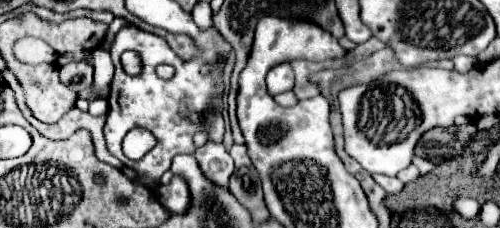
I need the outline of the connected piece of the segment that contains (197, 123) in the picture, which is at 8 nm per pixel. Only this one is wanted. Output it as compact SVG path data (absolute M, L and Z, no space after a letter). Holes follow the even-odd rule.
M136 26L122 28L110 44L110 54L112 54L116 72L114 72L114 78L110 84L110 94L108 94L110 112L108 112L108 120L104 126L106 144L108 144L108 150L124 166L128 166L144 176L142 180L136 180L136 182L140 182L148 188L154 188L154 184L160 180L160 176L170 168L174 156L192 154L192 150L194 150L192 136L198 130L204 130L204 126L206 126L204 112L210 108L212 96L222 96L222 82L220 82L216 70L212 70L212 74L204 78L204 76L200 76L200 66L202 66L202 62L214 62L220 52L230 52L232 50L230 44L214 28L200 32L200 36L194 42L196 42L198 54L192 60L182 60L178 54L174 54L174 50L168 46L168 42L164 38L144 32ZM126 50L136 52L142 60L142 70L136 76L118 72L118 58ZM158 64L174 66L174 70L176 70L174 76L170 80L162 80L156 74ZM134 128L150 130L158 140L158 144L140 160L128 160L122 152L122 140Z

